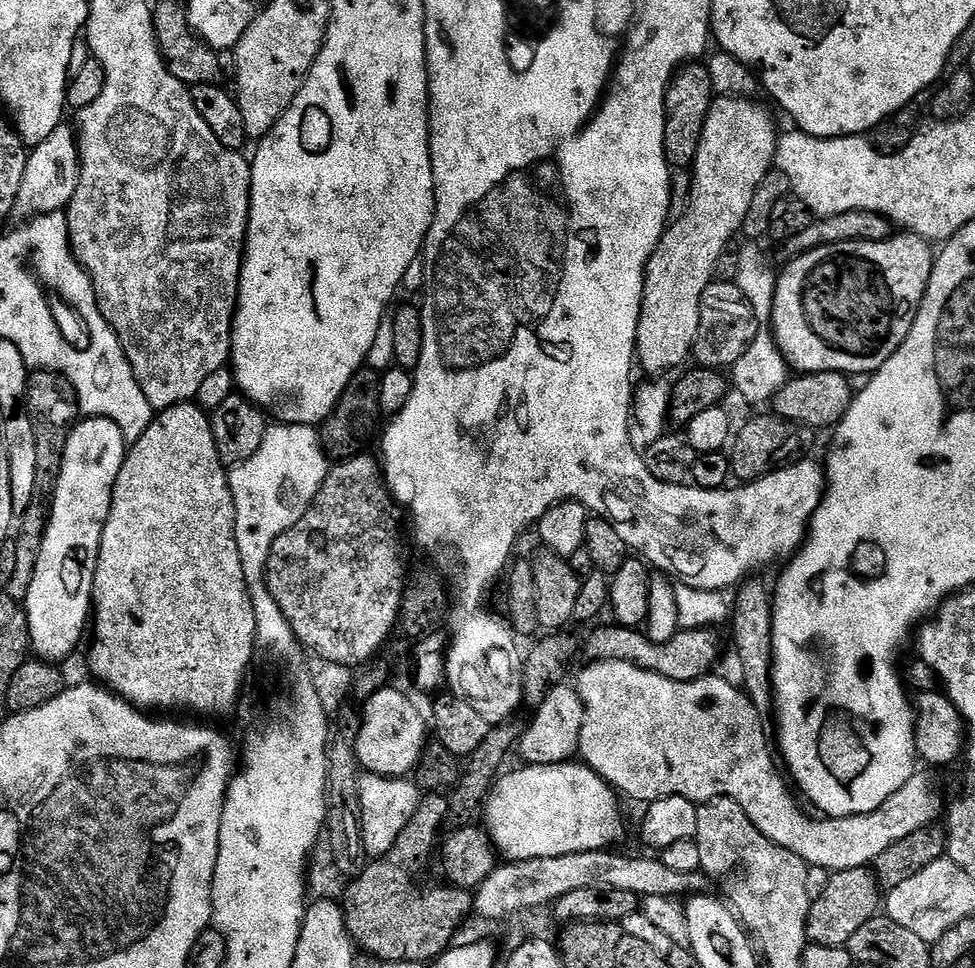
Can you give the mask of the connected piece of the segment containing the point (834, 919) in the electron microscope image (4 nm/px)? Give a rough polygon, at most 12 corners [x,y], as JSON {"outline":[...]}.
{"outline":[[871,867],[831,873],[808,939],[843,948],[882,908]]}

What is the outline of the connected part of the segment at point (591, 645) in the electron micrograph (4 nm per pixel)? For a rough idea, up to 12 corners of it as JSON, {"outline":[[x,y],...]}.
{"outline":[[593,627],[589,661],[625,660],[694,682],[722,659],[716,628],[656,644],[634,628]]}

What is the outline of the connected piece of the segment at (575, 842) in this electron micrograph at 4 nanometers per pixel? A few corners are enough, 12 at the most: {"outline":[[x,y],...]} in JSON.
{"outline":[[583,762],[505,771],[486,831],[505,861],[611,849],[621,797]]}

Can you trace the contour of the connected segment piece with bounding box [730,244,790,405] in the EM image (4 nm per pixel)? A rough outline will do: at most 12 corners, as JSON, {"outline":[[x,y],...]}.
{"outline":[[746,244],[734,282],[755,312],[750,349],[730,370],[748,404],[767,405],[790,378],[771,329],[777,275]]}

